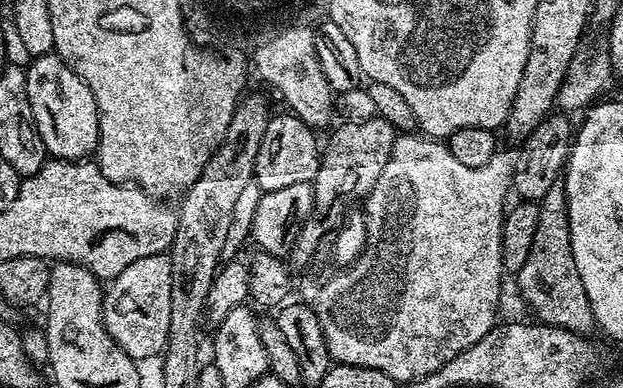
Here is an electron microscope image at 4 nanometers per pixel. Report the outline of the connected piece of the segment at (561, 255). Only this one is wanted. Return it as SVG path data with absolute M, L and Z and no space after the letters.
M557 177L555 183L537 203L539 204L538 229L535 230L527 261L515 276L519 292L540 323L565 328L578 334L587 334L595 326L594 312L591 310L586 291L583 290L578 267L575 266L564 179Z

